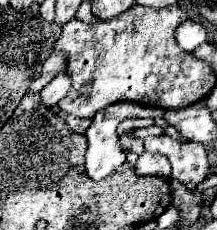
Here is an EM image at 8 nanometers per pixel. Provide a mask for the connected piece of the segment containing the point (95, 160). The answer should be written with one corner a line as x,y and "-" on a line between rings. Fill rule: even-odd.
125,101
113,103
113,105
101,109
93,117
93,123
85,133
85,137
89,141
89,147
87,147
87,153
85,153
85,171
87,171
89,179
101,181
125,163
125,155
123,155
121,147
117,147
117,125
123,119
127,119
127,117
161,117
161,113
163,111
157,109
157,107
145,107
145,105
139,105
139,103
125,103

